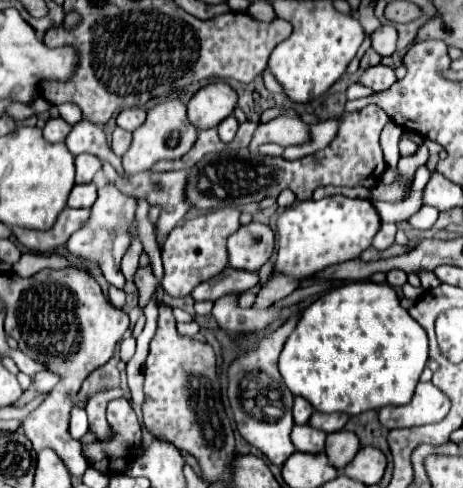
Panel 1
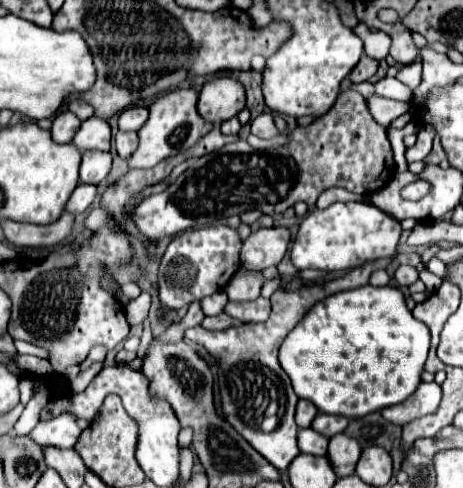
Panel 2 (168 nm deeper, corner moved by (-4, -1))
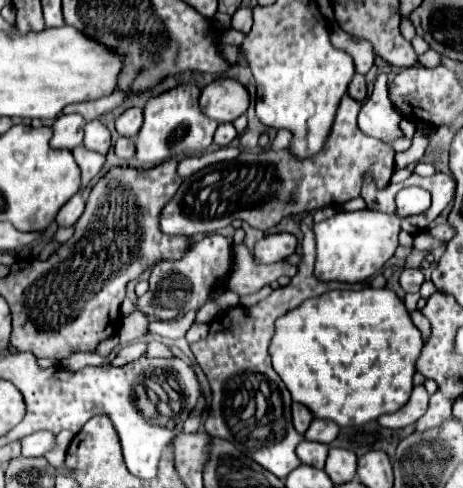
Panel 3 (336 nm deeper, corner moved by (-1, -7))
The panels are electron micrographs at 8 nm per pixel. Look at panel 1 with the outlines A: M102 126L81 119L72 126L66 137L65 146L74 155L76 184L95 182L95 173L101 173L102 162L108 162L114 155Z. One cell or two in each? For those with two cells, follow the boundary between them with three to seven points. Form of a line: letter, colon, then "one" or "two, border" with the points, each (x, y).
A: two, border (74, 156), (90, 153), (101, 162)

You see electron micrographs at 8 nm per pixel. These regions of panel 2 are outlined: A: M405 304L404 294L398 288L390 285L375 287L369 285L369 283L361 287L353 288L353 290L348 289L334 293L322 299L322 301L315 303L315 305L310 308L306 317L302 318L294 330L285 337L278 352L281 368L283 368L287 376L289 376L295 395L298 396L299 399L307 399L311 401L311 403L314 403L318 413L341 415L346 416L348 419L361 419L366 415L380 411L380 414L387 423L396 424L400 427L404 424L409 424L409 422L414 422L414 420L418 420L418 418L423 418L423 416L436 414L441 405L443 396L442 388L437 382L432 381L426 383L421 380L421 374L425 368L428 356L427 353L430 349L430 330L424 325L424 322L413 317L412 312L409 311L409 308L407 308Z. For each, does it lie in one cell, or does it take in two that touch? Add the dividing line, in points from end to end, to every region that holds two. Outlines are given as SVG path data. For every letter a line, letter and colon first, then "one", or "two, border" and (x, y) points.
A: two, border (422, 383), (405, 399), (388, 405), (380, 411)

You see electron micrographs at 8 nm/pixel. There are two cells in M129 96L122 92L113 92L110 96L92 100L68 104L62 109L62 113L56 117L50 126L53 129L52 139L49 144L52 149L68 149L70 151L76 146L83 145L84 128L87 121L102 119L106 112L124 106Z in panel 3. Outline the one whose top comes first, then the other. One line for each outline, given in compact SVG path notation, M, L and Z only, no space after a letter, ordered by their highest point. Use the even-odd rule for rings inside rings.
M124 91L113 92L110 96L99 98L99 100L68 104L68 106L65 106L62 109L62 113L64 115L72 113L81 114L81 116L87 121L102 119L104 118L102 114L106 114L106 112L118 108L120 104L124 106L127 98L129 98L129 96L126 96Z
M59 114L50 126L53 129L52 139L49 144L52 149L68 149L83 145L84 128L87 124L81 114Z

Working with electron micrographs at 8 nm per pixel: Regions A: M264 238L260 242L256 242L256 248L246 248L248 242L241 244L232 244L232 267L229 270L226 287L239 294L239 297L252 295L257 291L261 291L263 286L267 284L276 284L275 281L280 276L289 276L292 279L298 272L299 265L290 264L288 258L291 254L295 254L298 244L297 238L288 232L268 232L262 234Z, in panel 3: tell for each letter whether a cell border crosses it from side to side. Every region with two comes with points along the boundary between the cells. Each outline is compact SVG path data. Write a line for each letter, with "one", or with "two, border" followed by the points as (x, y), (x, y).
A: two, border (252, 248), (252, 258), (258, 263), (269, 264), (284, 259)

